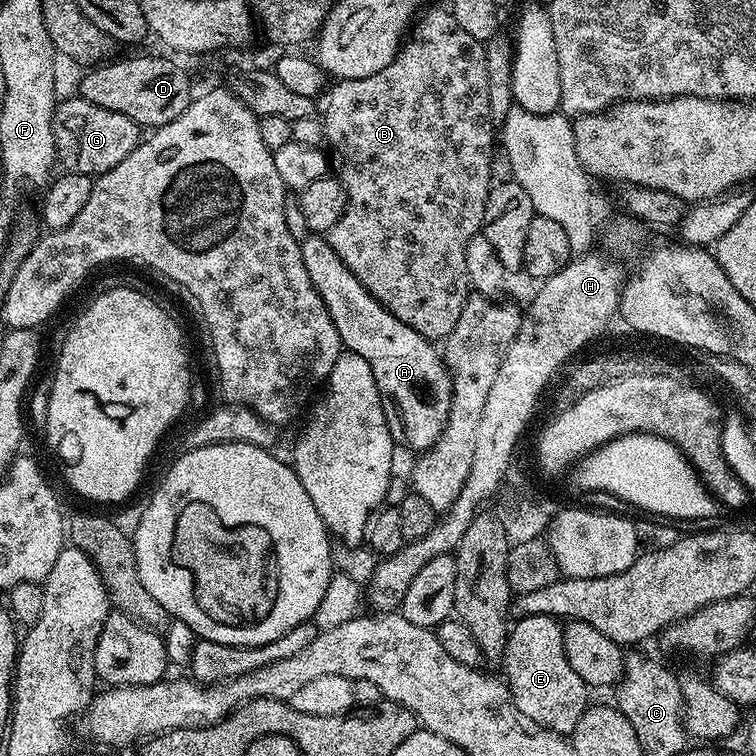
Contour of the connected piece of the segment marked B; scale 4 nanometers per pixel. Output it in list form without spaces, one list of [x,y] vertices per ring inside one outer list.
[[[428,6],[417,15],[404,43],[400,45],[398,55],[390,62],[390,66],[378,70],[378,74],[370,74],[370,78],[341,80],[333,83],[322,96],[324,136],[328,139],[327,151],[330,153],[330,164],[348,199],[342,218],[338,218],[338,222],[326,233],[327,240],[337,252],[338,258],[357,276],[362,286],[382,307],[390,310],[390,314],[394,314],[398,322],[406,322],[410,330],[418,330],[418,334],[422,334],[427,340],[433,342],[443,341],[452,333],[458,322],[458,314],[462,314],[462,306],[468,301],[470,285],[466,270],[466,246],[470,238],[474,238],[481,231],[486,219],[486,198],[494,183],[494,177],[492,177],[494,125],[490,114],[484,49],[485,45],[481,41],[475,40],[473,35],[466,34],[462,30],[447,7]]]

